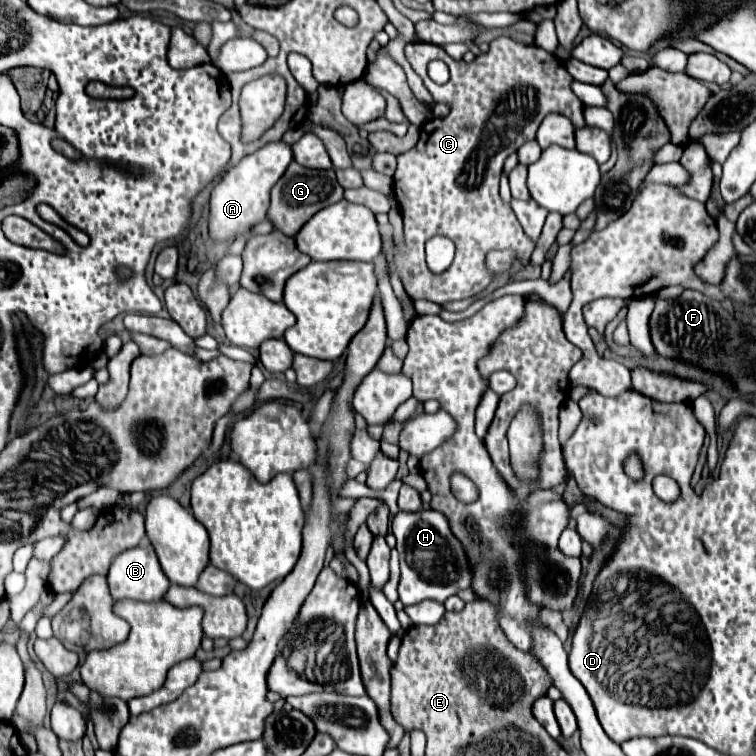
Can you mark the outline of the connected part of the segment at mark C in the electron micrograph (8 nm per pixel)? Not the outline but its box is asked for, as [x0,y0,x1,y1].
[394,37,574,303]

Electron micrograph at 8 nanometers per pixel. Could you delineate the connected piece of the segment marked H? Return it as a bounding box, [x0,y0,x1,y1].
[392,511,470,605]

